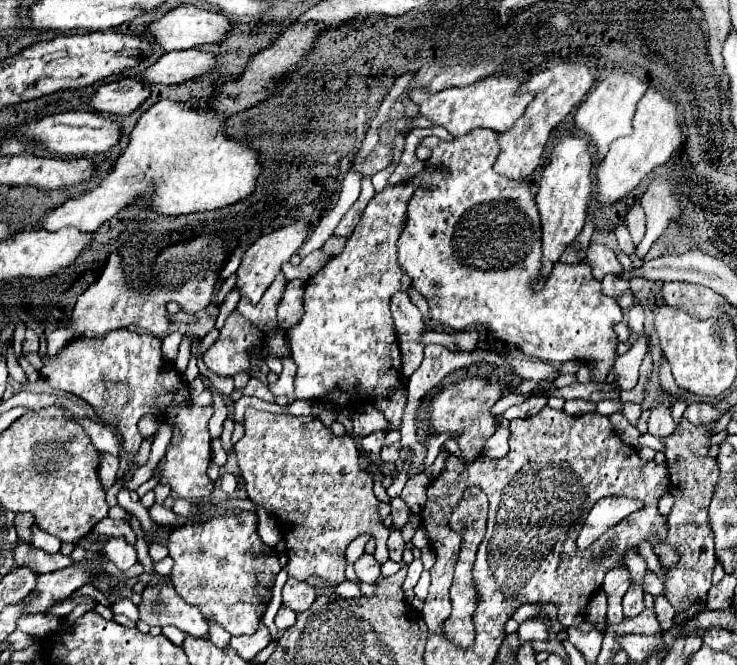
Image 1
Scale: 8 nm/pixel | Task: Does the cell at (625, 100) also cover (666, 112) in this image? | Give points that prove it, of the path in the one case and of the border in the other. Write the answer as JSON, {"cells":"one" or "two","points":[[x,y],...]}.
{"cells":"two","points":[[599,164],[604,160],[610,145],[616,139],[630,135],[633,131],[633,118],[637,104],[650,87]]}

